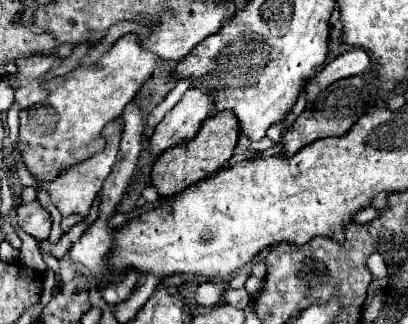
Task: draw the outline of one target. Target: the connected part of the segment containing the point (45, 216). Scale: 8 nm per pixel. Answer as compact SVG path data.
M33 201L29 205L17 207L17 225L33 235L37 241L43 241L49 237L51 231L51 215L39 205L39 201Z

